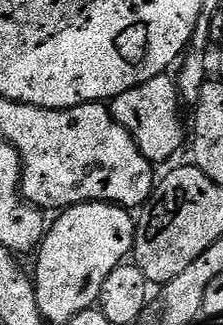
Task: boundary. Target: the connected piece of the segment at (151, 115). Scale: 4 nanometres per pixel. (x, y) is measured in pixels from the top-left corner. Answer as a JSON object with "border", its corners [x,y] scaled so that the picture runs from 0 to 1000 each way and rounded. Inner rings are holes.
{"border":[[[744,228],[735,234],[700,234],[695,240],[677,240],[677,252],[641,252],[641,265],[605,265],[605,277],[570,277],[570,289],[534,289],[502,314],[498,314],[498,342],[529,375],[543,378],[552,391],[570,400],[570,412],[587,412],[587,425],[601,437],[623,449],[623,462],[641,474],[641,486],[659,486],[673,505],[691,511],[717,511],[717,505],[753,508],[776,477],[789,474],[794,465],[807,462],[812,452],[834,452],[839,443],[839,382],[812,372],[812,332],[821,335],[821,311],[812,302],[807,283],[794,277],[794,249],[780,243],[771,231]]]}

